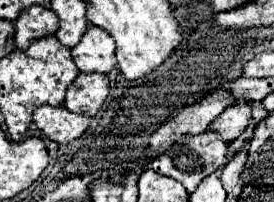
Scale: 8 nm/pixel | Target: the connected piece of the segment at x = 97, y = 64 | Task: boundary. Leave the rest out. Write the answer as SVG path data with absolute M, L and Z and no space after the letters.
M89 25L81 41L71 49L71 55L83 73L109 73L117 63L113 37L95 25Z

